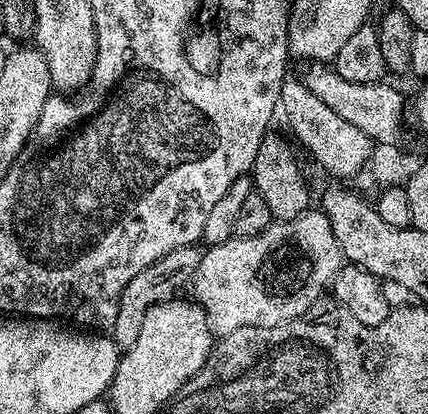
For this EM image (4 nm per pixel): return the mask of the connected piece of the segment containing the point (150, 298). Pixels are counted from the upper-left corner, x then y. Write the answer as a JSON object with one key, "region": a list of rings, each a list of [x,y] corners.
{"region":[[[195,245],[173,249],[173,253],[165,253],[161,261],[153,261],[153,265],[141,269],[141,273],[137,273],[137,277],[133,277],[129,285],[125,285],[121,293],[121,301],[117,305],[117,321],[109,328],[111,338],[120,349],[137,345],[137,337],[141,334],[141,324],[145,321],[145,313],[149,313],[149,309],[155,303],[164,302],[168,297],[178,296],[182,292],[179,290],[182,287],[184,290],[197,273],[197,265],[201,265],[202,256],[203,251]]]}

